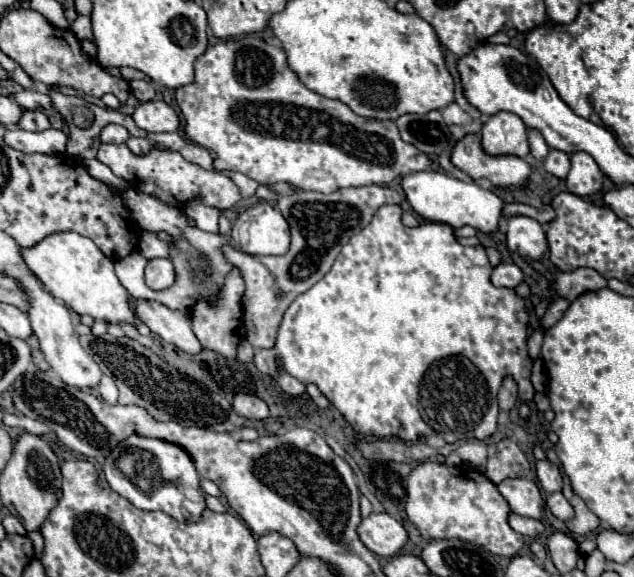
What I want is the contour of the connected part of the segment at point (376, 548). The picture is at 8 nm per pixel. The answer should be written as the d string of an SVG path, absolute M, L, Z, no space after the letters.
M370 513L366 519L362 519L358 535L364 545L380 557L396 555L408 541L408 533L402 523L388 513Z

